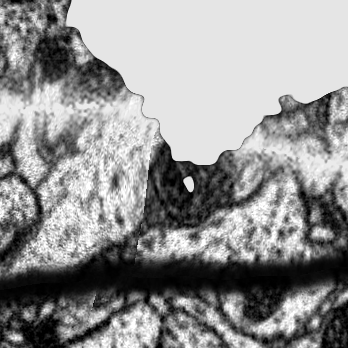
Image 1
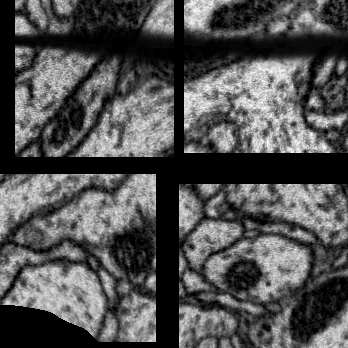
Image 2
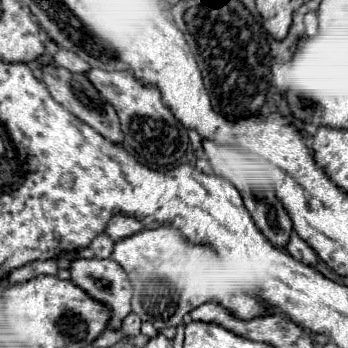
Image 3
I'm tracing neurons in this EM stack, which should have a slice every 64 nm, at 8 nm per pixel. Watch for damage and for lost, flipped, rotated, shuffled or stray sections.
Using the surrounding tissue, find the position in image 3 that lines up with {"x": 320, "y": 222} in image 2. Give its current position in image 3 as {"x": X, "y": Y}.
{"x": 5, "y": 265}

